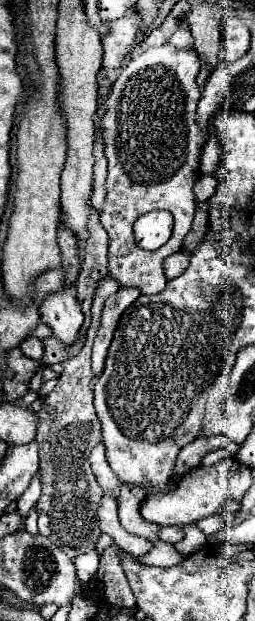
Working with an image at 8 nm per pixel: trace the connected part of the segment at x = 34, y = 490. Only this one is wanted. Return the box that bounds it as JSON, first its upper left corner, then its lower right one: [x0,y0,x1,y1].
[17,476,41,522]

